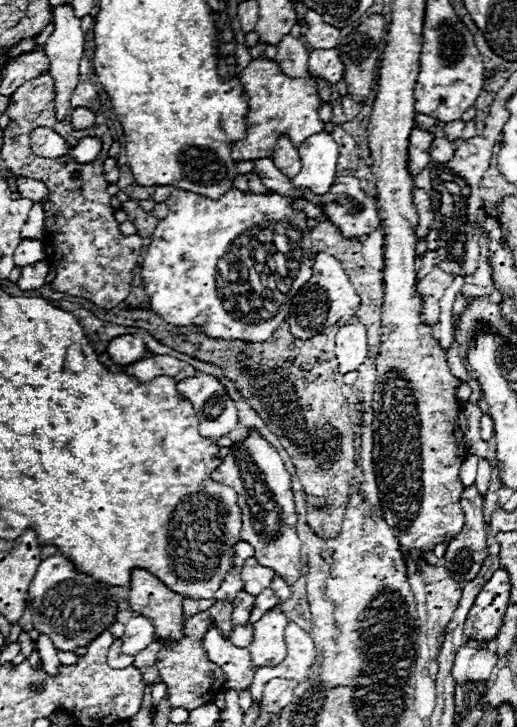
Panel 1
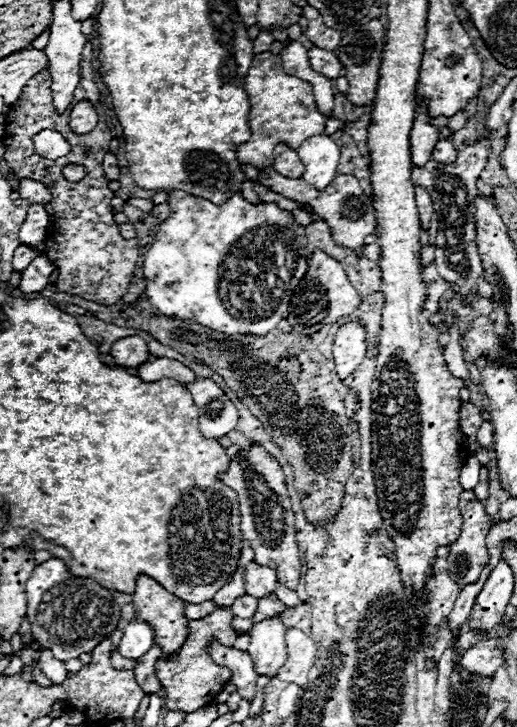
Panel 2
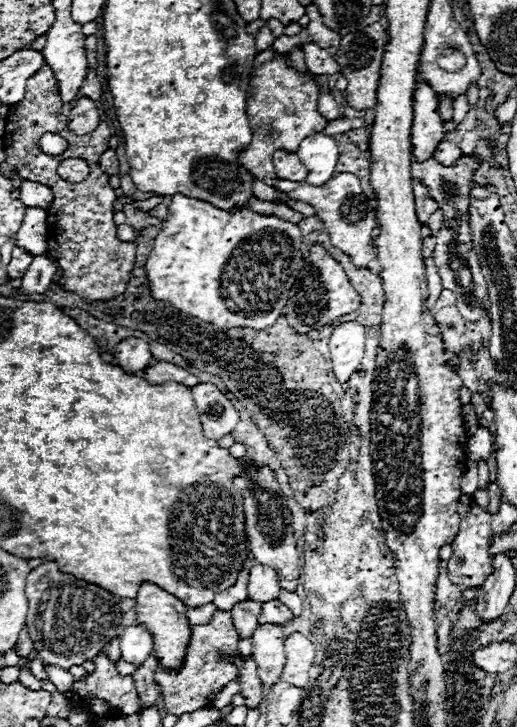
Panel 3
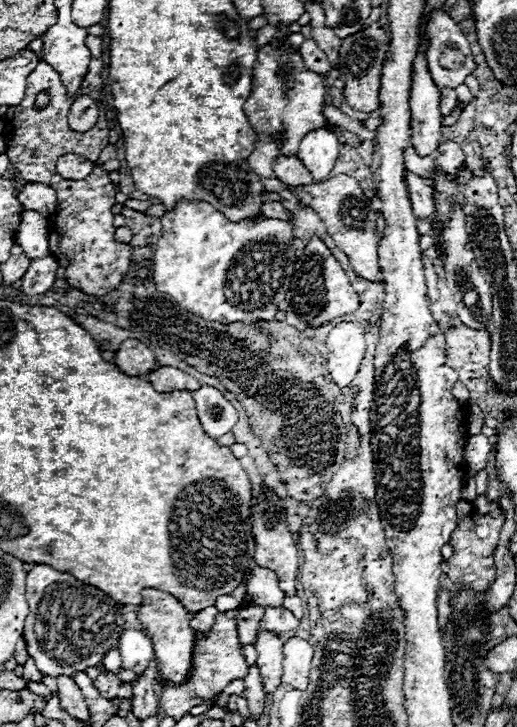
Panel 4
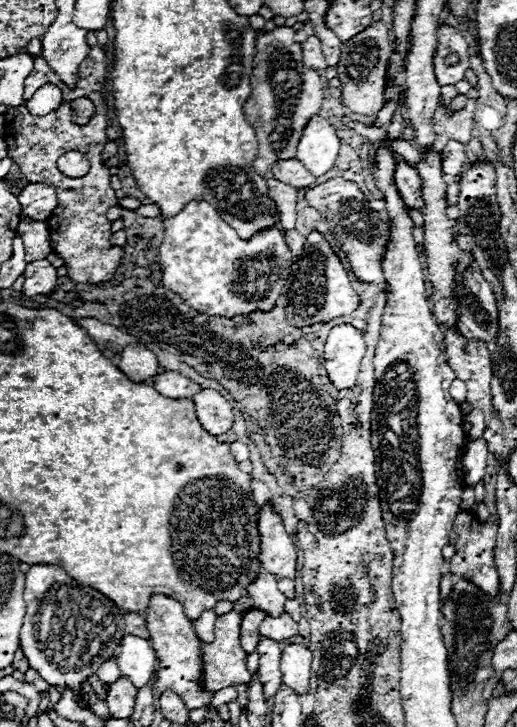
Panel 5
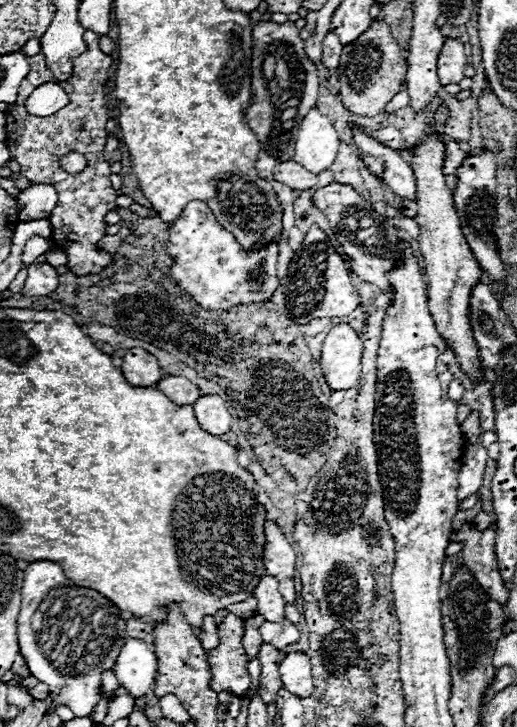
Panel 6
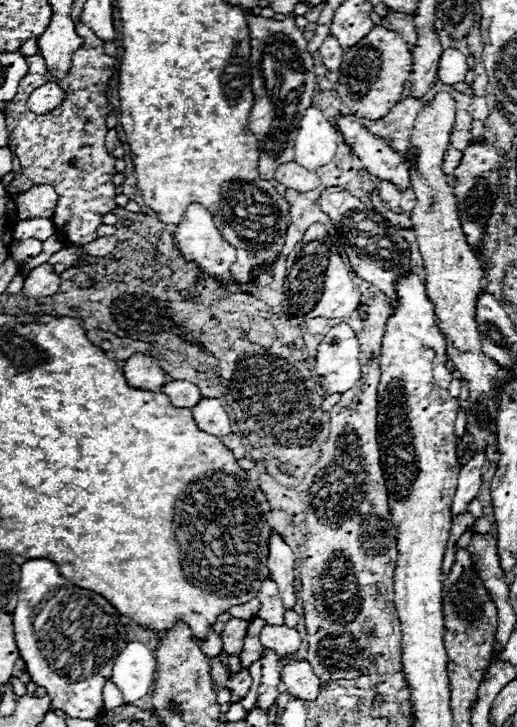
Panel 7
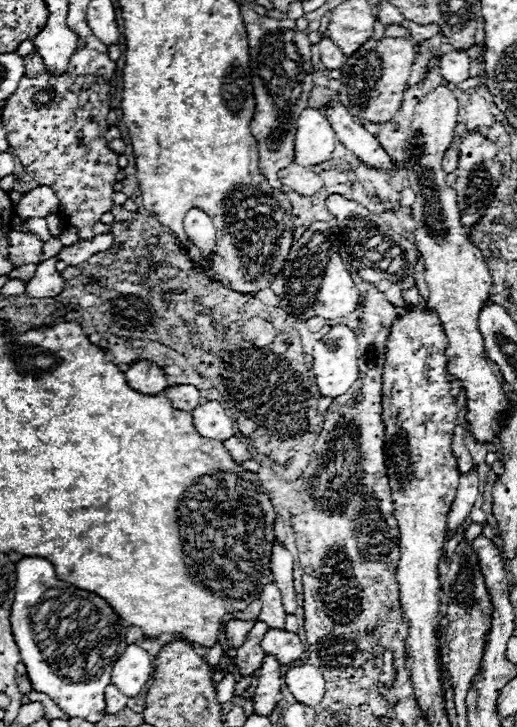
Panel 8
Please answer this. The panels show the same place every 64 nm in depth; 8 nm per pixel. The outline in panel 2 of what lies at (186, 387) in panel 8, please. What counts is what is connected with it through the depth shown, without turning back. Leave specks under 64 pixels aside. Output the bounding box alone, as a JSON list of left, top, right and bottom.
[136,358,196,384]

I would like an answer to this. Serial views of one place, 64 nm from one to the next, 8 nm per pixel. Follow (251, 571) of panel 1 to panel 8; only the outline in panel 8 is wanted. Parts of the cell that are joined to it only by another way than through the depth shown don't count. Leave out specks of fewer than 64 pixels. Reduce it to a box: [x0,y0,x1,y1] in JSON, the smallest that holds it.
[258,584,286,628]

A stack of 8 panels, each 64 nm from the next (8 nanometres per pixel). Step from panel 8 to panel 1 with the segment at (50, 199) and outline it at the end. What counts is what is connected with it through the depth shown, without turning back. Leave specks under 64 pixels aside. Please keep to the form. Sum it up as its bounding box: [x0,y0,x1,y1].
[16,176,50,202]

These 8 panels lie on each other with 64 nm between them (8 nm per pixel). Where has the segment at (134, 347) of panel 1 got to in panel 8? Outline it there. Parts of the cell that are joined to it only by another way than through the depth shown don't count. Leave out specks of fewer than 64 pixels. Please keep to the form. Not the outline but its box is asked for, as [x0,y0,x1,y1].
[124,360,168,394]

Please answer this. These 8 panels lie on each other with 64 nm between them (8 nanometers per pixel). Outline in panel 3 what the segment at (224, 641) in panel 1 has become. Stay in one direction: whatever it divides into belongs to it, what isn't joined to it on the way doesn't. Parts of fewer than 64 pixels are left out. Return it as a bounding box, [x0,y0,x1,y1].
[228,656,264,708]

